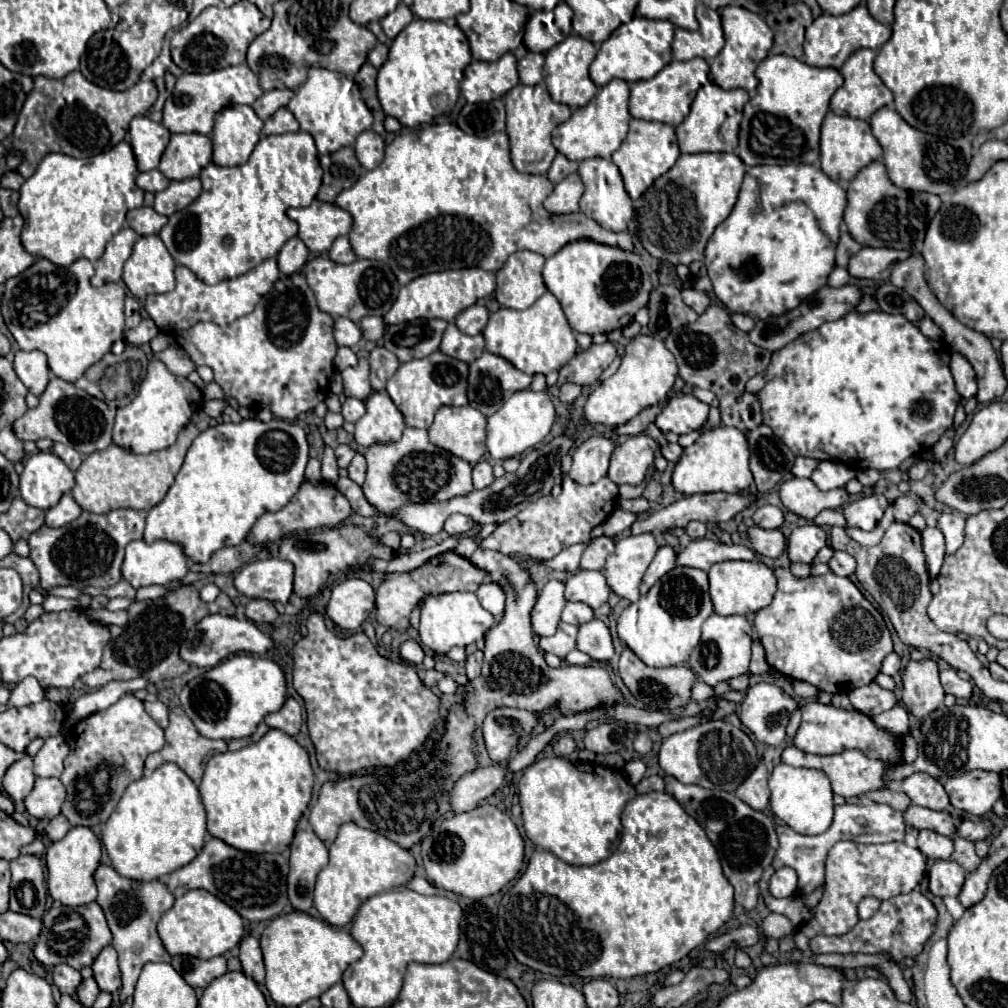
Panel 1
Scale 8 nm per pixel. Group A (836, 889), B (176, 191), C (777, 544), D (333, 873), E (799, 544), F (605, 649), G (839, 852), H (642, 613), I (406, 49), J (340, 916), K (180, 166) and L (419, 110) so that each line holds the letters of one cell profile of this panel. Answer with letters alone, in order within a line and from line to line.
A G
B
C
D J
E
F
H
I L
K

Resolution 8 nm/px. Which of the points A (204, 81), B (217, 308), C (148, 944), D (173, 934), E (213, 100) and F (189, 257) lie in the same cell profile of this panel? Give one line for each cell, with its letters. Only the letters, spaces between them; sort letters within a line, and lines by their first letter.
A E
B
C
D
F

